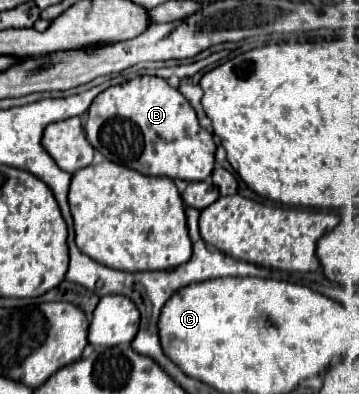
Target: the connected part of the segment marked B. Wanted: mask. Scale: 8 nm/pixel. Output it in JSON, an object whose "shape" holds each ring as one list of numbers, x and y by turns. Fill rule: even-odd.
{"shape":[[137,76,99,94,87,110,85,132,93,148,107,160,135,168,147,176,193,182,205,180,213,172,217,148,213,136,199,126,189,100,157,76]]}

